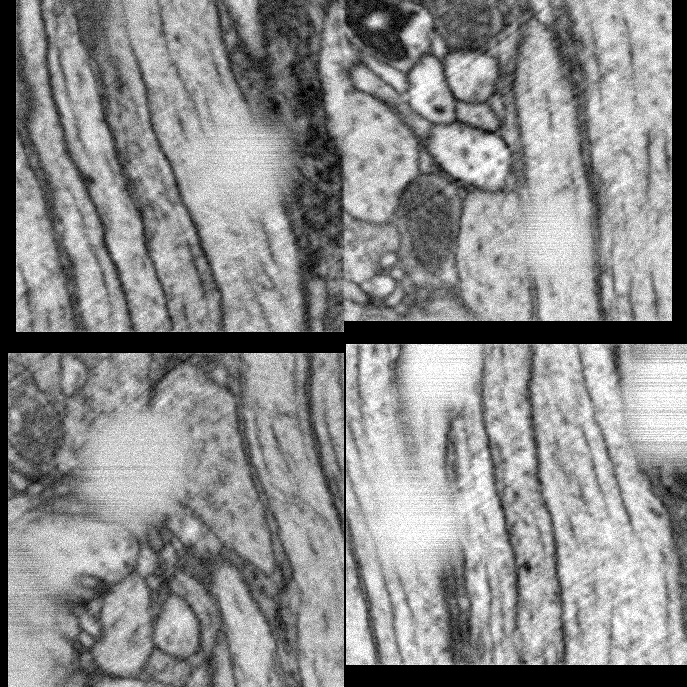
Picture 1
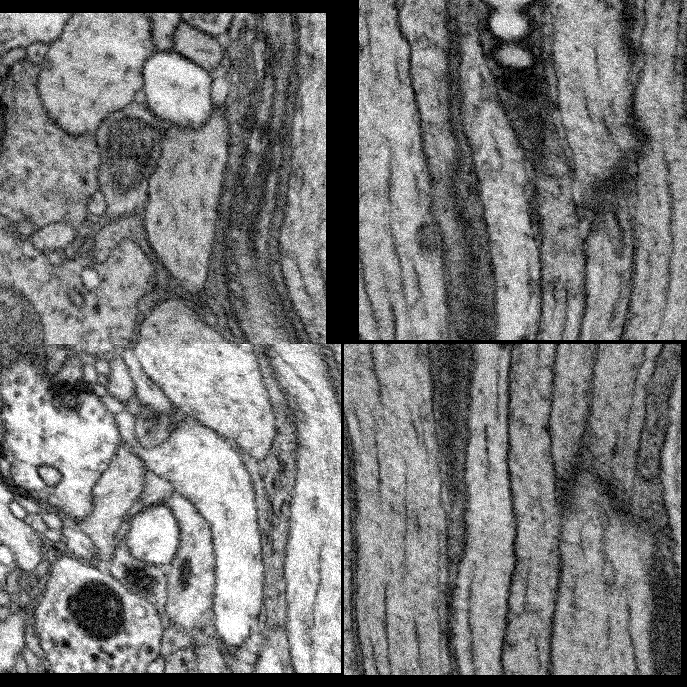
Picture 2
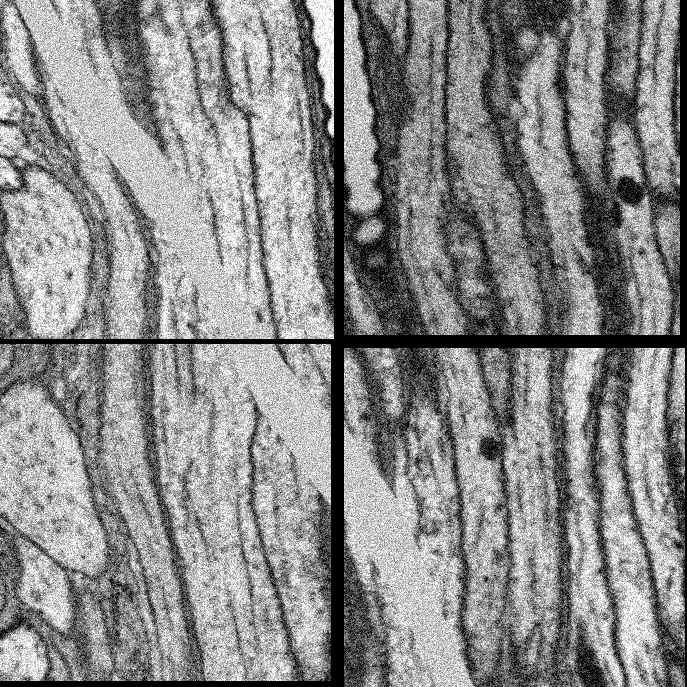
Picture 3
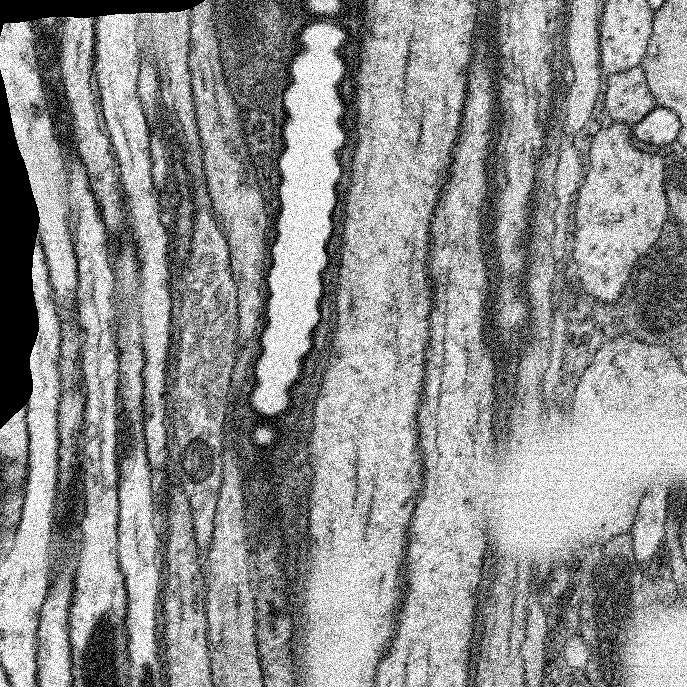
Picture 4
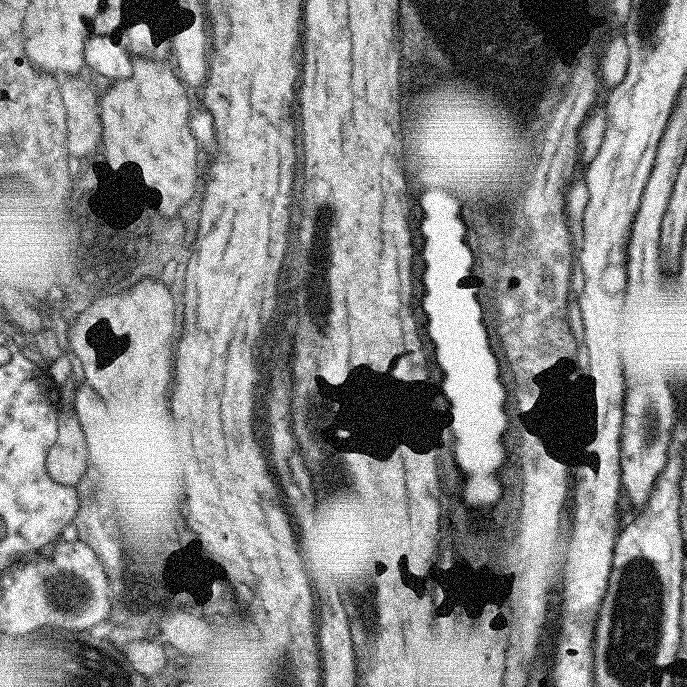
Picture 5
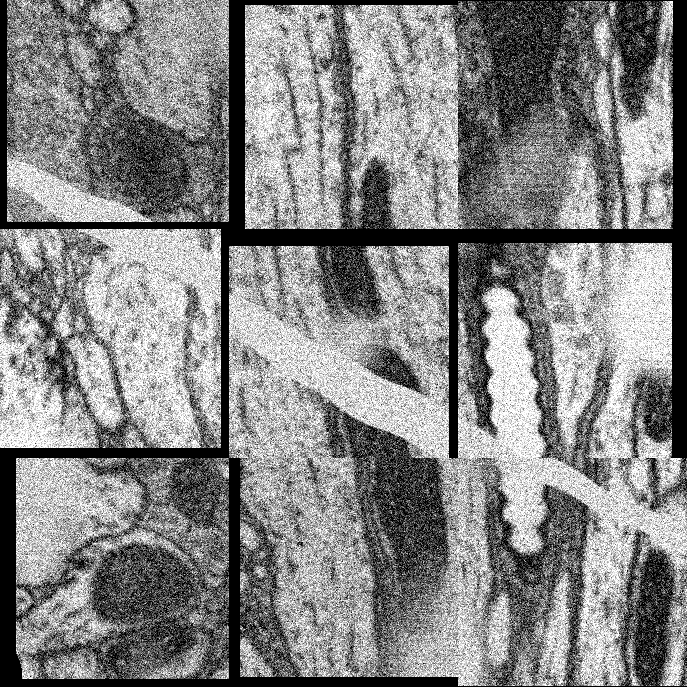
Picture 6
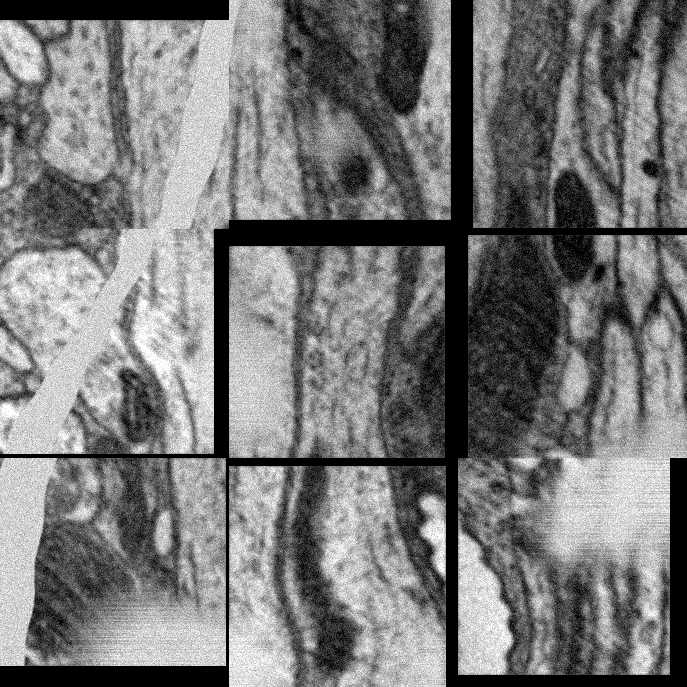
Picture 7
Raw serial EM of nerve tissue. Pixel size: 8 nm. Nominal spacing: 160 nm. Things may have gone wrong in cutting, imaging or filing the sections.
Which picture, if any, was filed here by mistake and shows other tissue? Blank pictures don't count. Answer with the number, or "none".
none

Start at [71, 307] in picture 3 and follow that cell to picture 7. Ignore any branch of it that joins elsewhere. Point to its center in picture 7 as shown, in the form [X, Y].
[79, 143]

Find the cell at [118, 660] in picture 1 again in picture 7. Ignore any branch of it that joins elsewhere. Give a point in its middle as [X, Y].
[2, 381]

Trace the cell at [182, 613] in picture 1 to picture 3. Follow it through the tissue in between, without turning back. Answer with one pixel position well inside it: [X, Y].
[19, 658]

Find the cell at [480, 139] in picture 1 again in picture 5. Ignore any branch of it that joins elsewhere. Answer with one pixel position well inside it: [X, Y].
[106, 58]

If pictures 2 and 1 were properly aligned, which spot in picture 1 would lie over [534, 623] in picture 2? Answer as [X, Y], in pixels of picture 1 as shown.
[554, 656]

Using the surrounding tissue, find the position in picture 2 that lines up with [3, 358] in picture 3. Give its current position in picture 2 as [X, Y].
[154, 276]

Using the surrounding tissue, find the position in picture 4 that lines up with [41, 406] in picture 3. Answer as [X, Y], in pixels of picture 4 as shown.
[607, 364]

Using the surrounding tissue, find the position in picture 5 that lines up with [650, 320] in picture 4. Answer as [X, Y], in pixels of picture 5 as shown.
[116, 276]

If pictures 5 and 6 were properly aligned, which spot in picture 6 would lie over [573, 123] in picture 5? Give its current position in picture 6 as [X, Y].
[580, 31]

